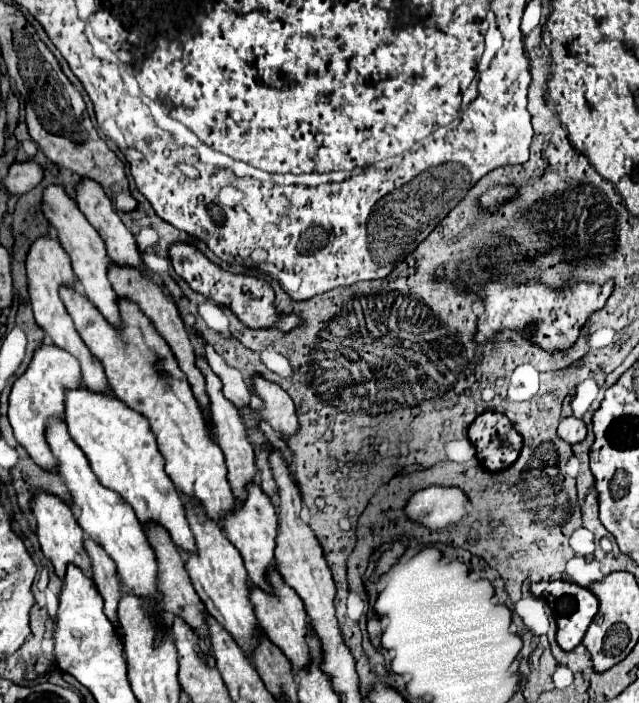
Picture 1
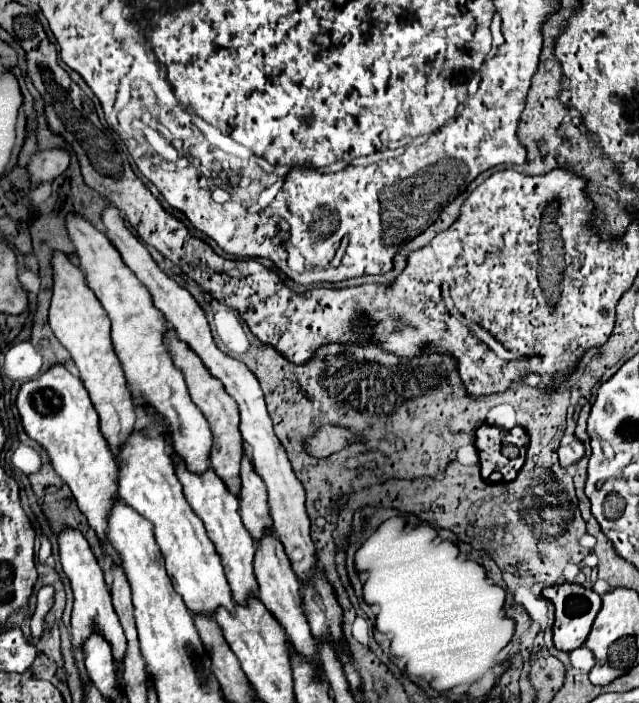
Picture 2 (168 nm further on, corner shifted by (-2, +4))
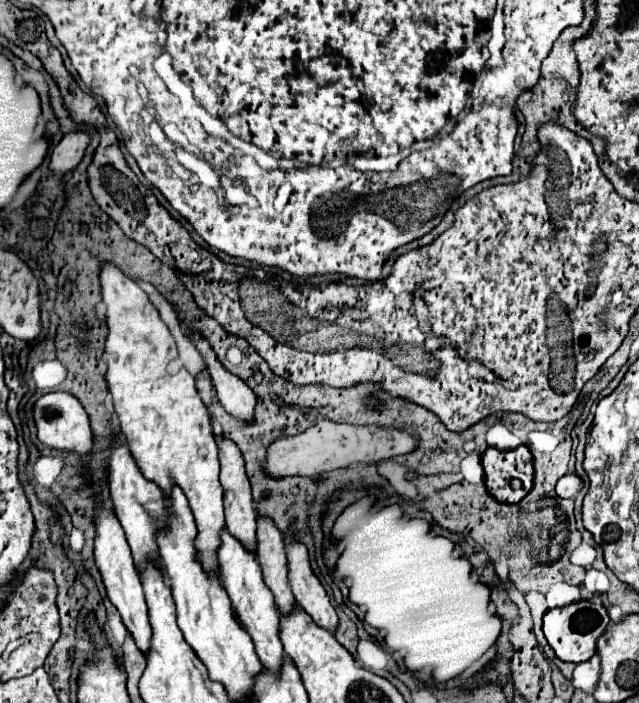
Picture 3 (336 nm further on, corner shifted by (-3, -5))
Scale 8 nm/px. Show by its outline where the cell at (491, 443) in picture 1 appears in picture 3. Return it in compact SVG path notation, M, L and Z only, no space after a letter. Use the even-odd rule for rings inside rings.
M525 445L513 451L499 451L489 447L483 455L485 485L489 493L501 503L519 503L533 487L533 459ZM511 479L519 479L523 487L519 491L511 489Z

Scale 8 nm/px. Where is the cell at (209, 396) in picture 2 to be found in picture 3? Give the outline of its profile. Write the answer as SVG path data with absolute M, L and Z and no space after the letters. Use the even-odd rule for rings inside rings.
M217 439L219 443L219 461L221 461L221 487L225 491L225 521L227 521L227 531L239 541L243 543L251 553L255 553L257 549L257 511L253 507L253 499L251 499L251 487L245 475L245 463L241 457L241 451L237 449L237 445L233 445L233 441L229 439Z

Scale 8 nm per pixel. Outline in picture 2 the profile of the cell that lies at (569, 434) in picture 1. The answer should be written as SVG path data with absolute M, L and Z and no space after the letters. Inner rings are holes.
M574 438L570 444L562 444L558 448L558 456L560 456L560 464L568 466L574 460L580 460L584 456L584 442Z

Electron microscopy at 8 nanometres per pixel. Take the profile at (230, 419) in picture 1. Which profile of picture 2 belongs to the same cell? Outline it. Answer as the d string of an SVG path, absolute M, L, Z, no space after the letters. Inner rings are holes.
M244 454L242 456L242 470L240 470L240 514L242 522L252 534L252 538L260 538L268 526L272 526L268 502L266 502L266 486L262 478L256 474L252 460Z

